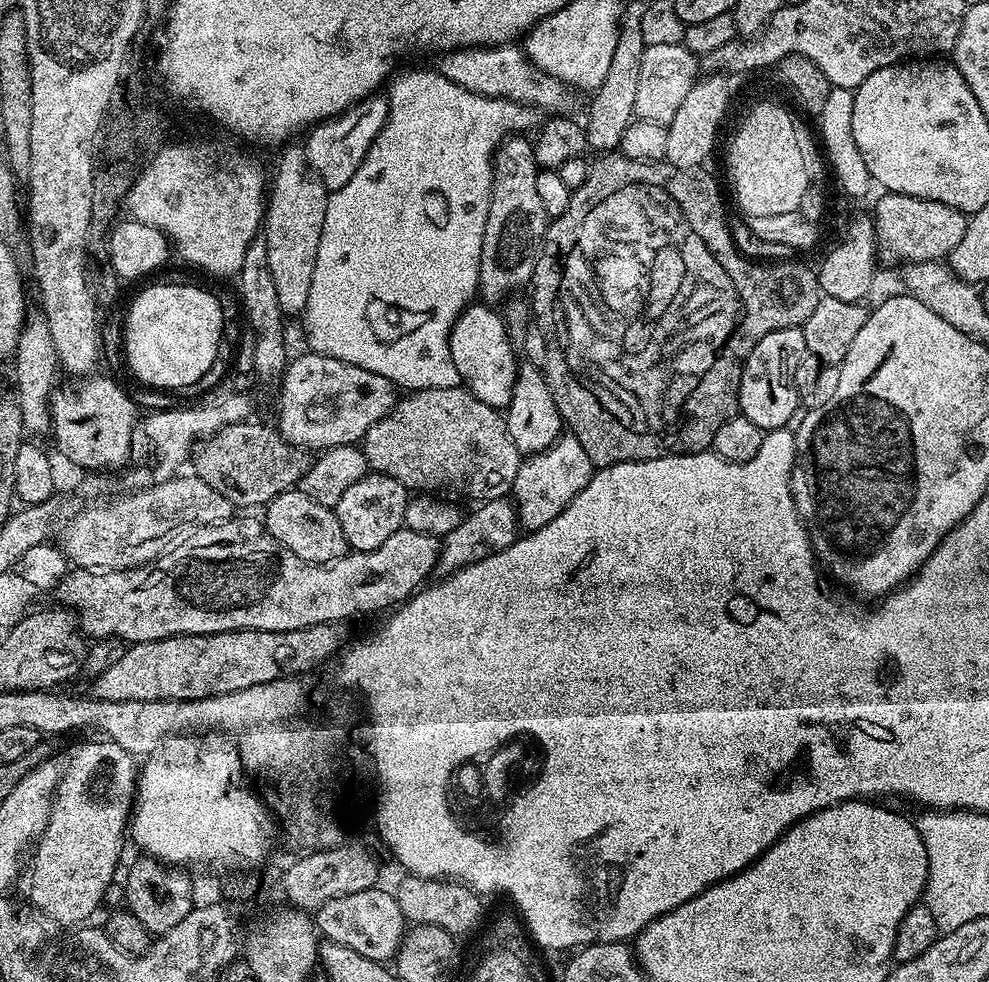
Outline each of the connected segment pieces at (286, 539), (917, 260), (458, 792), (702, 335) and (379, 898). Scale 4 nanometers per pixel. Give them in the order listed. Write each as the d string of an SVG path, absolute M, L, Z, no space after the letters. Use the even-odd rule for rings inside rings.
M289 489L265 505L262 523L267 532L280 545L298 558L315 564L329 564L350 551L346 534L342 534L342 522L338 522L333 509L314 502L300 489Z
M885 191L884 197L876 204L876 216L874 215L874 227L876 229L876 250L881 261L892 264L895 260L910 264L930 264L943 261L951 257L954 246L962 242L966 234L966 226L969 217L956 208L946 206L942 202L934 202L926 198L914 198L910 194L898 194Z
M515 736L500 740L500 744L484 748L484 752L464 756L460 764L452 767L452 776L455 778L464 768L478 770L487 792L479 799L471 800L460 785L455 782L448 784L444 792L444 812L448 812L448 816L443 823L456 824L456 828L460 828L464 836L481 840L485 846L506 846L508 812L512 812L517 802L524 800L524 796L528 796L528 792L532 792L532 788L540 784L540 776L544 776L544 768L548 768L548 748L544 748L544 740L533 736Z
M604 154L597 160L600 161L589 167L586 182L582 182L582 186L573 191L570 206L566 206L566 214L555 217L549 223L532 271L530 312L546 338L546 362L542 365L542 371L548 379L548 389L558 406L560 417L564 419L567 431L576 436L578 442L582 442L582 450L590 454L597 469L635 460L657 460L663 456L689 456L695 452L707 452L714 442L714 434L718 434L718 426L722 426L722 422L726 422L731 416L737 415L740 406L740 375L750 350L754 350L757 342L774 330L803 328L806 320L818 310L818 302L822 299L820 277L813 269L811 272L801 266L786 278L774 271L770 278L766 274L766 286L762 290L770 290L768 298L756 300L756 304L744 304L748 310L746 316L754 320L754 330L750 334L730 334L730 306L716 304L716 284L706 282L710 278L710 272L716 272L712 262L714 254L706 248L706 244L700 240L700 234L696 232L698 222L720 222L721 218L722 222L729 221L719 182L710 173L704 172L703 167L679 168L667 162L631 160L619 154Z
M375 886L325 901L314 912L314 923L319 935L325 941L356 950L365 958L379 962L391 961L404 941L406 921L395 895L391 891L383 892L381 888Z

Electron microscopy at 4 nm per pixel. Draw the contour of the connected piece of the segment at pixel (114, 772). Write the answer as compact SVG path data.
M96 738L100 740L88 740L85 744L80 744L68 756L68 764L63 765L60 781L56 787L56 794L52 798L52 809L50 818L46 822L44 832L34 845L32 856L32 877L29 878L28 892L32 895L32 904L44 916L49 916L56 924L61 924L64 930L71 930L77 926L83 925L96 912L96 907L104 904L104 895L110 885L117 879L116 867L120 864L120 855L124 852L124 840L126 844L126 833L130 828L130 817L132 815L132 806L136 795L136 782L138 779L138 764L135 764L133 753L127 752L122 746L118 746L112 740L107 738Z

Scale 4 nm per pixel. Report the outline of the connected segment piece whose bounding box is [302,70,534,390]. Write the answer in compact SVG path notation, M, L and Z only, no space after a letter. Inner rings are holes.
M436 70L393 75L387 88L388 117L378 138L374 138L354 176L340 189L333 191L326 202L326 218L322 222L322 238L318 238L318 258L314 262L314 278L310 282L310 298L306 298L302 313L304 332L308 335L307 347L311 351L321 352L323 356L338 358L343 364L362 366L362 370L370 370L370 374L382 374L382 378L386 378L400 390L459 388L460 375L454 367L454 360L450 358L448 339L460 313L478 296L482 234L492 193L492 157L505 137L523 133L523 128L531 126L534 112L527 106L474 94L450 82Z

